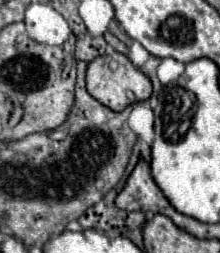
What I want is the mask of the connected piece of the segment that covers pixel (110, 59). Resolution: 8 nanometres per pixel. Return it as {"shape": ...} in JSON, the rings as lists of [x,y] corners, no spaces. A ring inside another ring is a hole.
{"shape":[[[118,52],[98,56],[94,62],[90,62],[90,66],[86,70],[86,86],[88,86],[88,92],[100,104],[108,106],[114,112],[122,112],[132,102],[146,100],[152,92],[152,84],[148,80],[148,76],[144,76],[136,66],[132,66],[132,62],[126,56],[122,56]]]}

